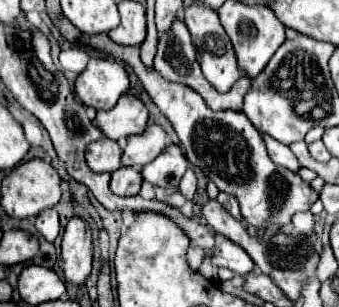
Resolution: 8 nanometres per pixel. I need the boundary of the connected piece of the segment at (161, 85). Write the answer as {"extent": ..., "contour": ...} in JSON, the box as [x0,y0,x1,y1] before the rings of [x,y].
{"extent":[81,34,319,232],"contour":[[[83,34],[81,40],[101,50],[105,48],[107,54],[127,62],[135,70],[145,92],[159,106],[159,110],[167,116],[173,130],[177,132],[187,160],[197,170],[203,170],[203,174],[221,192],[235,194],[241,206],[243,222],[251,230],[255,232],[267,230],[273,222],[273,226],[277,226],[279,232],[285,232],[287,224],[291,222],[291,216],[295,212],[307,212],[311,204],[319,198],[319,194],[311,188],[309,182],[301,180],[295,172],[271,162],[261,134],[255,130],[255,126],[249,122],[249,118],[243,112],[211,110],[203,102],[203,98],[191,88],[187,88],[185,84],[167,82],[155,68],[147,68],[139,58],[137,46],[117,46],[107,36],[85,36]]]}

